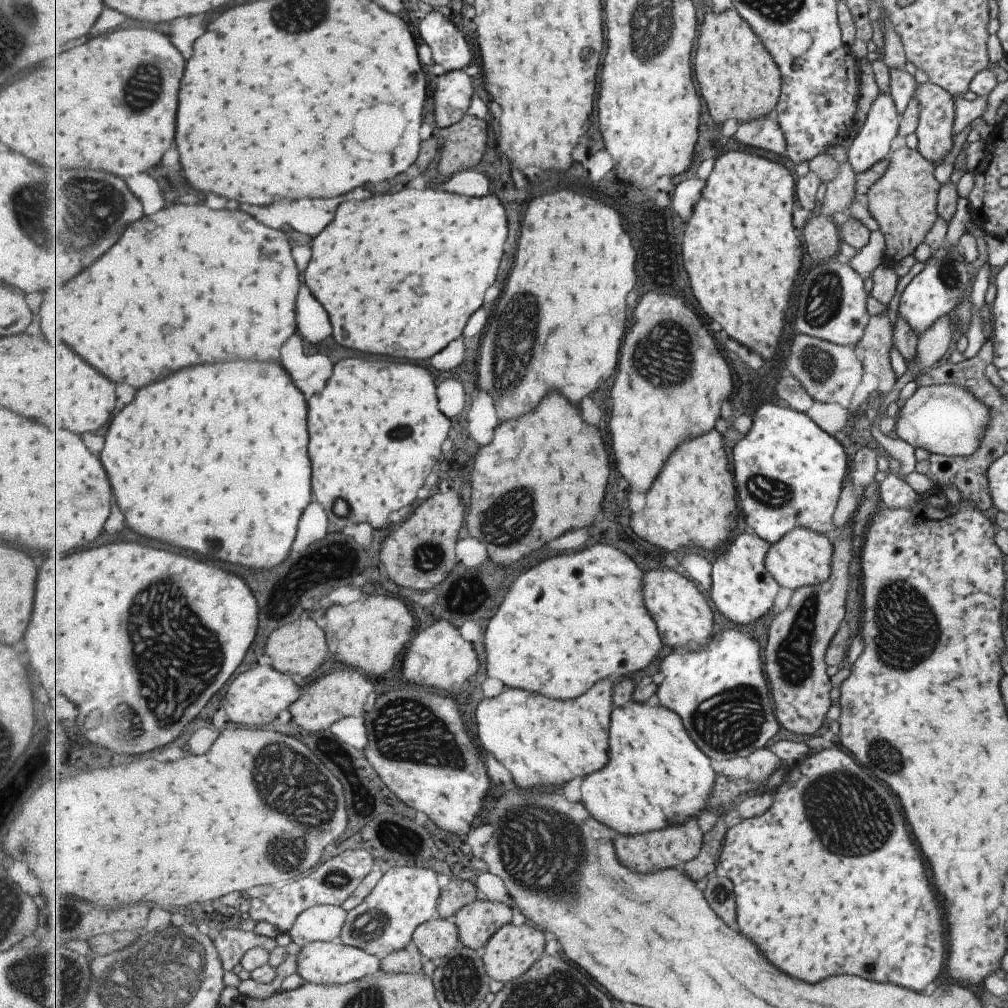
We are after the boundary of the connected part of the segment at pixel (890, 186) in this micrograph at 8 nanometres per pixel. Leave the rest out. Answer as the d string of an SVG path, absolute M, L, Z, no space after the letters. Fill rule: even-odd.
M905 145L888 158L883 176L866 192L866 209L876 220L877 228L884 238L884 263L896 265L904 256L915 252L925 234L935 222L937 193L940 184L933 177L934 164L925 160L917 149Z

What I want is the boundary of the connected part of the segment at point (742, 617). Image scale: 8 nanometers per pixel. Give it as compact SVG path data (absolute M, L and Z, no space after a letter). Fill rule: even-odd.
M739 534L729 546L715 559L710 596L719 612L723 612L729 620L745 626L753 624L759 618L771 615L771 608L775 606L775 598L781 590L781 585L772 573L768 572L766 558L772 544L755 534Z

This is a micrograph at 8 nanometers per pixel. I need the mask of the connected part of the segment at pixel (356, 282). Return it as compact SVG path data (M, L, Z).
M403 190L363 202L349 200L339 206L335 220L315 238L305 282L327 308L335 340L341 346L425 362L457 340L469 318L485 304L485 294L499 276L507 236L507 210L497 196L465 198L443 190Z

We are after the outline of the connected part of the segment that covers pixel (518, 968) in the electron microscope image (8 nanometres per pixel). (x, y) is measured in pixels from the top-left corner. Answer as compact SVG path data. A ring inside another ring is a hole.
M513 922L507 923L492 936L492 939L481 951L489 976L504 984L511 983L513 979L523 976L545 955L545 942L548 937L548 932L533 924L522 923L521 925L516 925Z

